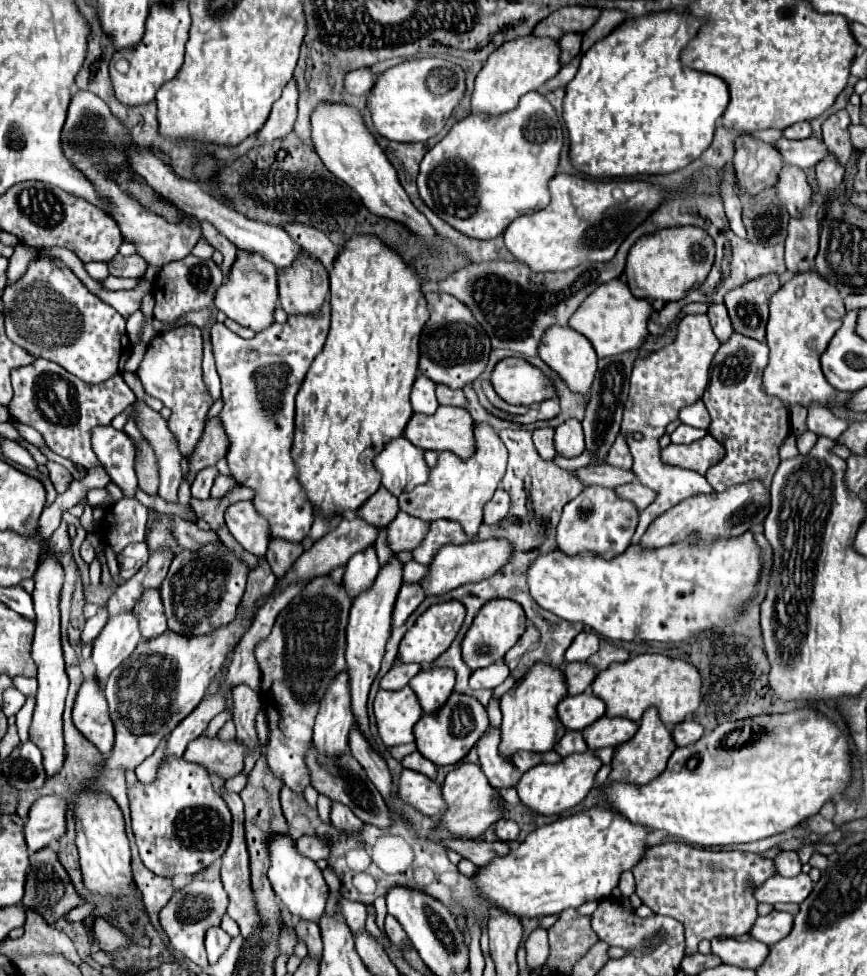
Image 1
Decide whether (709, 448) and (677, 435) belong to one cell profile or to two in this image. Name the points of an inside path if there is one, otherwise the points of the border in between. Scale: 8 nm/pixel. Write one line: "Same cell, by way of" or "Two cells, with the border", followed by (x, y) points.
Two cells, with the border (671, 443), (689, 444), (698, 441), (699, 439), (702, 439), (706, 434), (708, 434)

